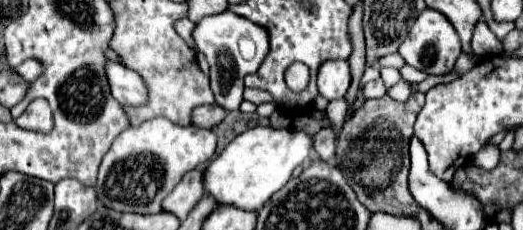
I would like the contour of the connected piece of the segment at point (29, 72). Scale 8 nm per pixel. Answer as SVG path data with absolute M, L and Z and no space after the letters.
M33 58L33 60L25 60L25 62L17 68L17 72L19 72L27 82L37 80L37 76L41 76L41 62L37 62L35 58Z

